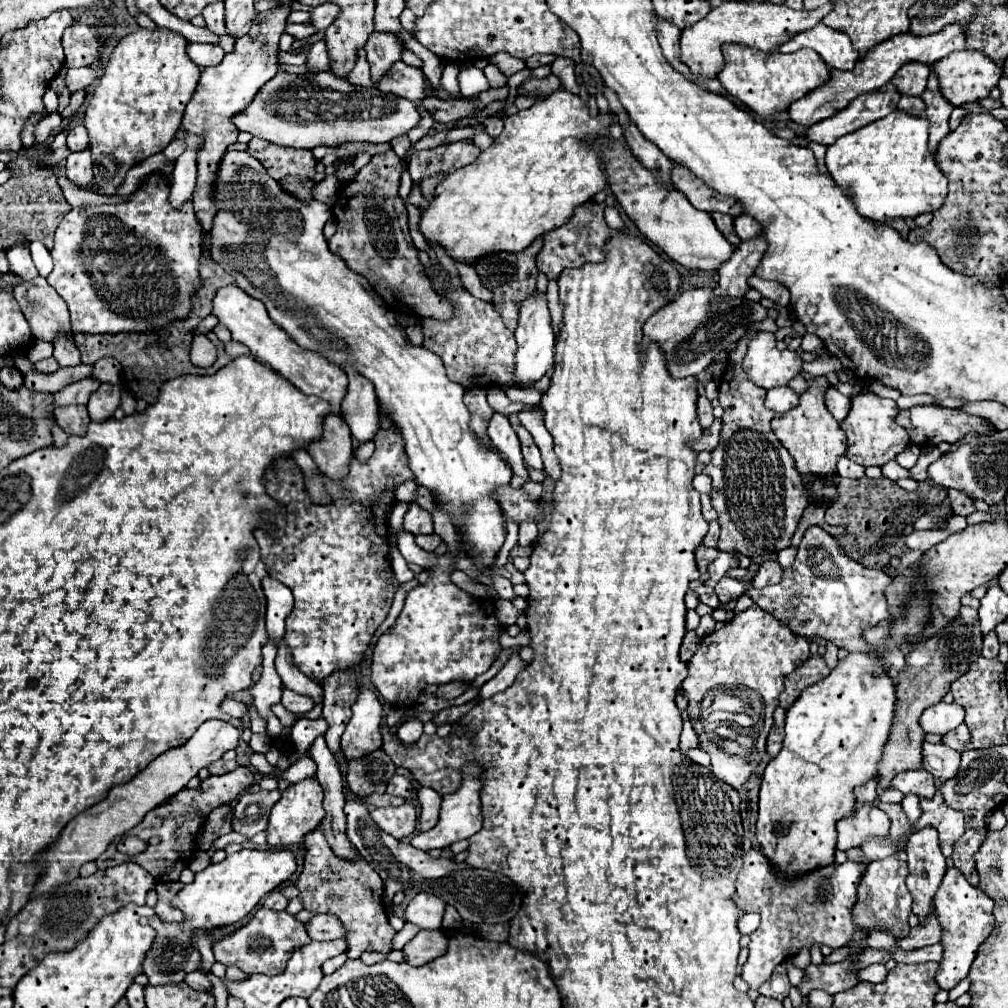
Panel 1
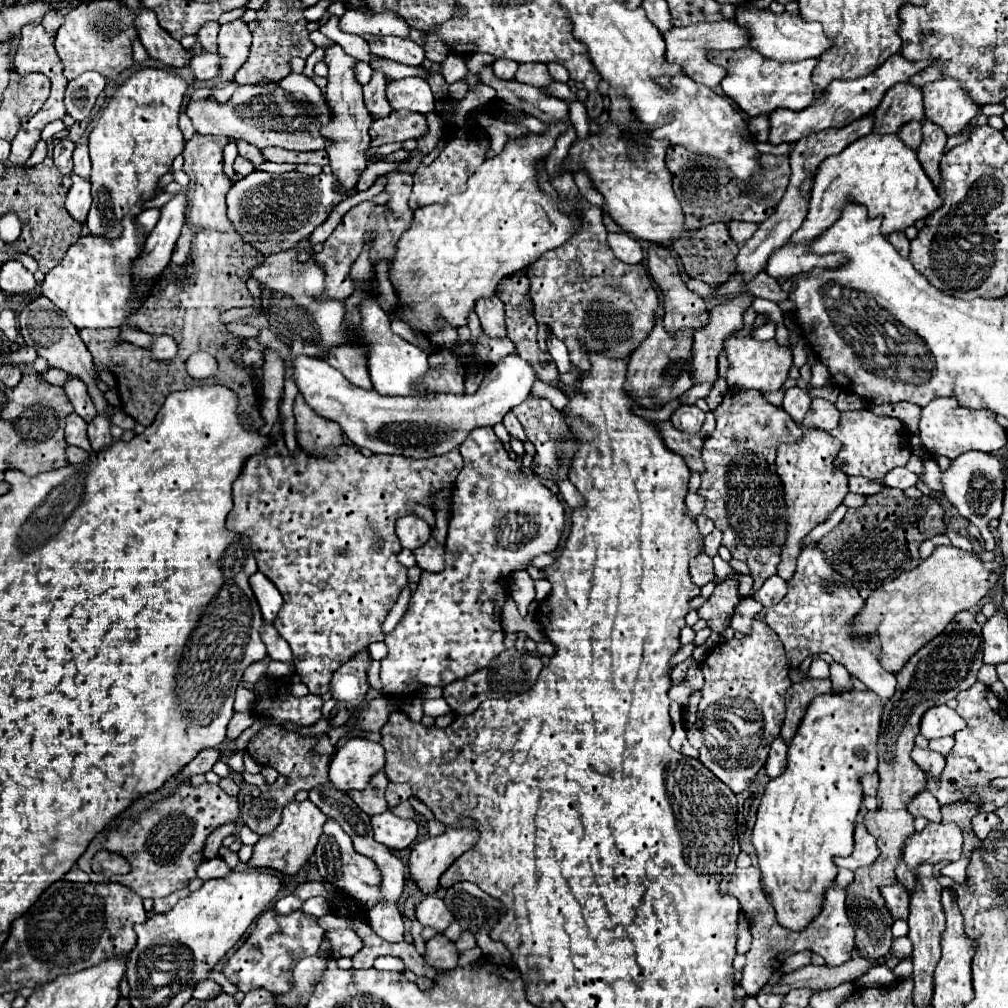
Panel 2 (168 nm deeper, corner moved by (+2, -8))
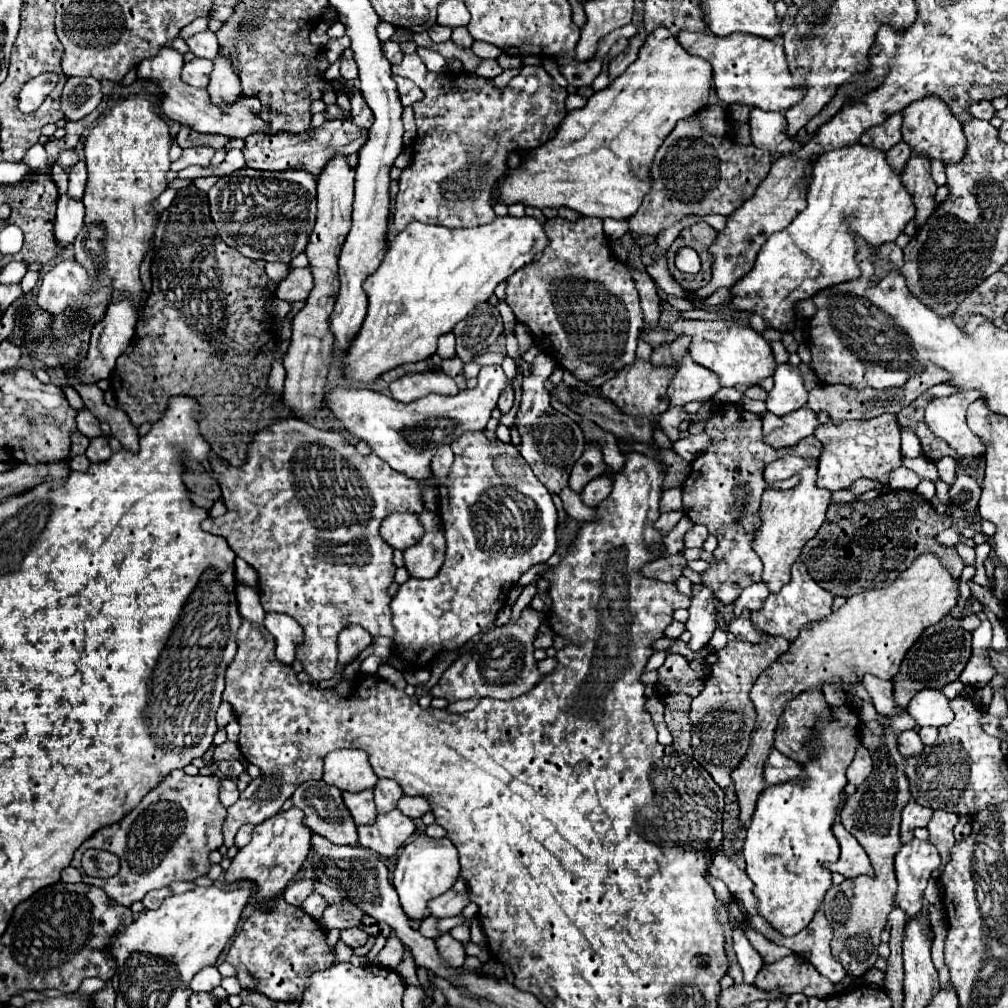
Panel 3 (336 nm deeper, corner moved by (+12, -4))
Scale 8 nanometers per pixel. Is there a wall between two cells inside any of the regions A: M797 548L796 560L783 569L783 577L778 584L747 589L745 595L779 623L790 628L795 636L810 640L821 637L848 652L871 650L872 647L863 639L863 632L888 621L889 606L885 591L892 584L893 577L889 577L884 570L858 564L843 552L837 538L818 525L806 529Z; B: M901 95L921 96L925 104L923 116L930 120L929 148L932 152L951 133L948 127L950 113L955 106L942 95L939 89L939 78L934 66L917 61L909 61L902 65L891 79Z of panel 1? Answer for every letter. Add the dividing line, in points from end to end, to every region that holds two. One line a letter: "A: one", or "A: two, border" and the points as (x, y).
A: one
B: two, border (930, 66), (926, 85), (921, 96)

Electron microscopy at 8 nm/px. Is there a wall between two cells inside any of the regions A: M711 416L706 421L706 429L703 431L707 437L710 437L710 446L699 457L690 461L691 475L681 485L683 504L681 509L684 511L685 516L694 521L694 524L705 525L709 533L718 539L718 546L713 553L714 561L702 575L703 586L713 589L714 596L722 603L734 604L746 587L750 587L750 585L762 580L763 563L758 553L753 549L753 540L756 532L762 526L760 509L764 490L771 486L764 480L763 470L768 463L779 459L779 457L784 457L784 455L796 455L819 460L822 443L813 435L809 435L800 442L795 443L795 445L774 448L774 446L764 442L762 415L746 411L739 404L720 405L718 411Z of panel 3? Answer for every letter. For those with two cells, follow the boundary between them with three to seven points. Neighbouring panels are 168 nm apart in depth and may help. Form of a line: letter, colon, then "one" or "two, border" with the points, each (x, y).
A: one

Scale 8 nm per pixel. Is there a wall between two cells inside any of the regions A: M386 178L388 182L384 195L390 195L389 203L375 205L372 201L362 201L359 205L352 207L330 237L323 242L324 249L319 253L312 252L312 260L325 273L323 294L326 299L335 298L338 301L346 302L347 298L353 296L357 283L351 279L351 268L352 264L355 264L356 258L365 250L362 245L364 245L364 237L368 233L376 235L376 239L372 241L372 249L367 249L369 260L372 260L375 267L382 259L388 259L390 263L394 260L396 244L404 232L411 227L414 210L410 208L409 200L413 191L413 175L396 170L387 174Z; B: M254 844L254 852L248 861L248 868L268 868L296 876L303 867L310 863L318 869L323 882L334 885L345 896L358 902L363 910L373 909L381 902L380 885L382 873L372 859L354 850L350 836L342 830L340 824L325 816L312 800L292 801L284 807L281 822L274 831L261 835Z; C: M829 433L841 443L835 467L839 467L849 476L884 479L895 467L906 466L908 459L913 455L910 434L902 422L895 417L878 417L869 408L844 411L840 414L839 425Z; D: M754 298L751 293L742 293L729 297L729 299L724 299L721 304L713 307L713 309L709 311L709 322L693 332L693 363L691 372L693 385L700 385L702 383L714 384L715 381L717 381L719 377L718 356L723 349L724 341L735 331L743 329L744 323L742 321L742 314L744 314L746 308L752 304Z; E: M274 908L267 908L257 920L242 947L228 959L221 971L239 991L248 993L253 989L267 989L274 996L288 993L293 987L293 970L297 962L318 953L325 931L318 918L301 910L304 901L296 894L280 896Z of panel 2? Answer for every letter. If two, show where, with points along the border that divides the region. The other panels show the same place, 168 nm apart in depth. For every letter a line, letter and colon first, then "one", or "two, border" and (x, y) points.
A: one
B: two, border (328, 818), (323, 825), (322, 834), (315, 845), (311, 862)
C: one
D: one
E: two, border (274, 907), (278, 912), (284, 914), (292, 910), (300, 910)

